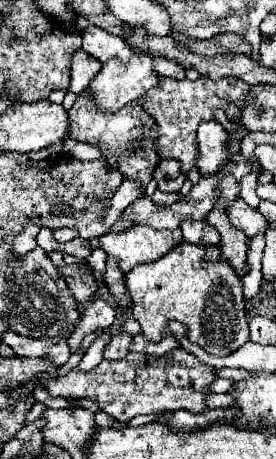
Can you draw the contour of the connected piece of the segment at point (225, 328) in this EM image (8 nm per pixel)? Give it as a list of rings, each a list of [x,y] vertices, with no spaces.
[[[180,243],[176,245],[170,253],[160,257],[158,261],[138,265],[126,273],[126,287],[130,291],[130,297],[134,301],[134,319],[142,325],[142,333],[150,341],[160,341],[168,333],[162,329],[166,321],[176,319],[188,327],[188,339],[192,343],[198,343],[204,351],[212,355],[226,355],[238,349],[238,345],[244,345],[248,341],[248,325],[244,319],[244,297],[242,297],[242,281],[236,275],[234,267],[224,261],[204,261],[206,255],[206,245],[190,245],[190,243]]]

